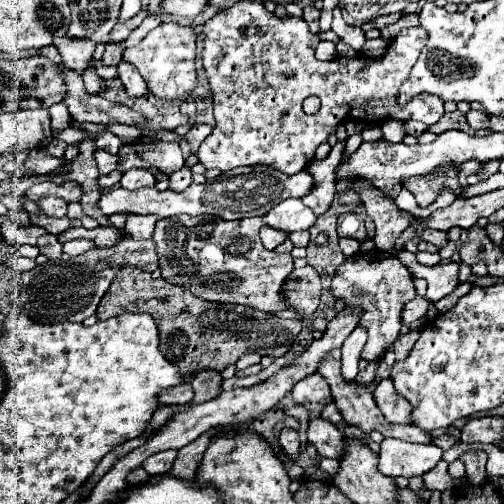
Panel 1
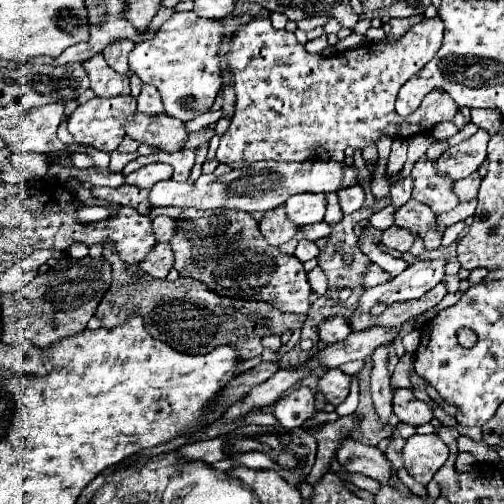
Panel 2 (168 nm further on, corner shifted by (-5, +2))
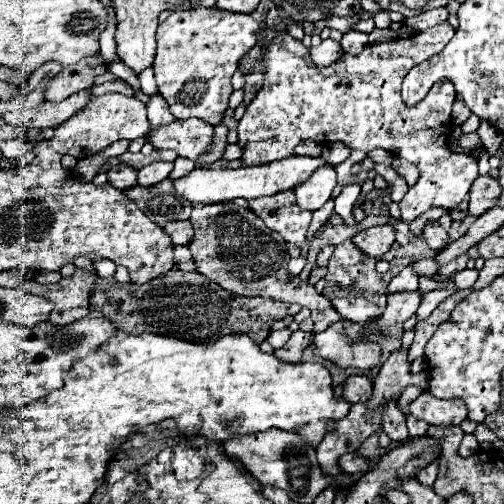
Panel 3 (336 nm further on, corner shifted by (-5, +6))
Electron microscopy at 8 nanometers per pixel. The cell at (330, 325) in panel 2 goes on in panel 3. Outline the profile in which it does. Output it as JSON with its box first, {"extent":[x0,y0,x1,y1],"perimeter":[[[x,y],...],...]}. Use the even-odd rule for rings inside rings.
{"extent":[189,204,341,332],"perimeter":[[[223,204],[223,212],[213,216],[189,220],[193,224],[193,238],[189,242],[189,250],[193,254],[195,270],[205,274],[209,280],[217,282],[221,288],[239,294],[239,296],[267,296],[281,302],[295,302],[311,310],[311,318],[315,322],[313,332],[323,332],[331,324],[339,322],[341,316],[331,306],[331,300],[319,294],[315,288],[301,280],[299,276],[291,276],[287,272],[289,254],[285,240],[277,236],[277,232],[265,228],[261,218],[249,210],[239,208],[235,204]]]}

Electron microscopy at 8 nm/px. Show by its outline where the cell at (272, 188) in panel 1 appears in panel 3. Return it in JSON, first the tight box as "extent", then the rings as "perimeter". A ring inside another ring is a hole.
{"extent":[173,156,323,204],"perimeter":[[[289,156],[281,158],[269,164],[257,164],[253,168],[237,168],[237,170],[209,170],[209,168],[195,168],[183,178],[173,180],[173,188],[179,196],[189,200],[191,204],[213,204],[213,202],[225,202],[225,200],[235,200],[235,198],[245,198],[245,200],[255,200],[263,196],[273,196],[277,192],[293,190],[299,184],[307,182],[311,174],[321,168],[323,158],[309,158],[309,156]]]}

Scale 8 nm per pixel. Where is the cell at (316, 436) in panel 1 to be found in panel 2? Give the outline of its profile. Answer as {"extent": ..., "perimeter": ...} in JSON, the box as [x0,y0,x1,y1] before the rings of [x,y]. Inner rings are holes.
{"extent":[337,440,393,484],"perimeter":[[[343,440],[341,448],[337,450],[337,460],[347,472],[365,474],[381,484],[389,484],[393,476],[391,462],[385,458],[385,454],[375,446],[365,446],[357,440]]]}

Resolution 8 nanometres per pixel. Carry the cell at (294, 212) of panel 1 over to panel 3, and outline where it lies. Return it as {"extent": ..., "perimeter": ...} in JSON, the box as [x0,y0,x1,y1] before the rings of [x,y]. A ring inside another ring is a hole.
{"extent":[295,164,337,210],"perimeter":[[[323,164],[309,182],[301,184],[301,188],[295,188],[297,206],[303,210],[319,210],[329,198],[337,184],[337,174],[329,164]]]}

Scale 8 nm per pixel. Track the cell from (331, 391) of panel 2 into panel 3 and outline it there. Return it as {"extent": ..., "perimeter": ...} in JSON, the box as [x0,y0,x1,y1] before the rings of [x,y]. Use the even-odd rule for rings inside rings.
{"extent":[343,374,373,404],"perimeter":[[[353,374],[343,382],[343,398],[351,404],[367,402],[371,396],[371,388],[373,388],[371,378],[361,376],[361,374]]]}

